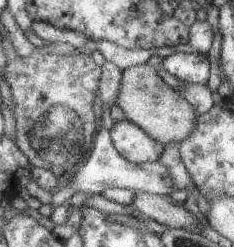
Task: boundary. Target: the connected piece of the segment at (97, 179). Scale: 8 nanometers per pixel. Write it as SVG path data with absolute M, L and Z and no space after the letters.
M103 124L99 127L99 131L97 131L94 137L92 150L88 158L83 162L83 165L79 165L79 167L75 169L75 175L66 185L76 187L77 191L87 193L101 193L107 188L120 187L135 192L167 196L168 193L176 190L168 169L158 161L134 164L127 161L122 155L119 155L113 147L110 130L107 130Z

